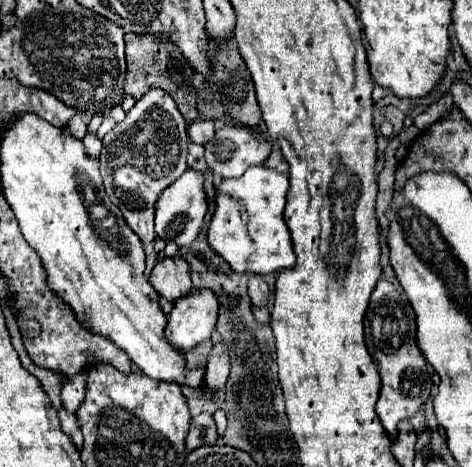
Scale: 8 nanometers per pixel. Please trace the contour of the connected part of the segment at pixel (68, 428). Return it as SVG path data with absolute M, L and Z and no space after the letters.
M61 408L59 420L61 420L61 430L71 438L71 442L75 444L75 448L81 450L81 446L83 446L83 434L79 430L77 416L75 414L69 414L69 412L65 412L65 408Z

